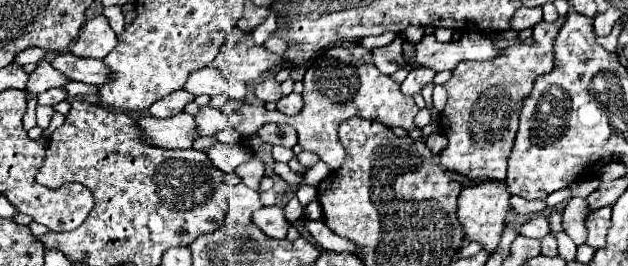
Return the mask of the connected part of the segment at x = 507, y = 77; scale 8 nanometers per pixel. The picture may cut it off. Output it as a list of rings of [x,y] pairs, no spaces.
[[[560,17],[556,23],[542,21],[534,27],[534,33],[532,33],[532,39],[536,43],[532,43],[532,45],[516,43],[516,45],[502,49],[500,51],[502,54],[490,61],[463,61],[460,62],[460,67],[456,67],[452,71],[452,79],[444,83],[448,101],[446,101],[444,111],[440,113],[442,133],[448,137],[448,147],[440,155],[442,167],[456,171],[460,175],[466,175],[474,183],[482,183],[484,179],[496,179],[496,181],[506,179],[506,161],[508,161],[508,155],[514,145],[522,101],[530,95],[534,79],[538,75],[552,71],[552,45],[558,35],[558,25],[562,27],[564,23],[566,23],[566,17]]]

